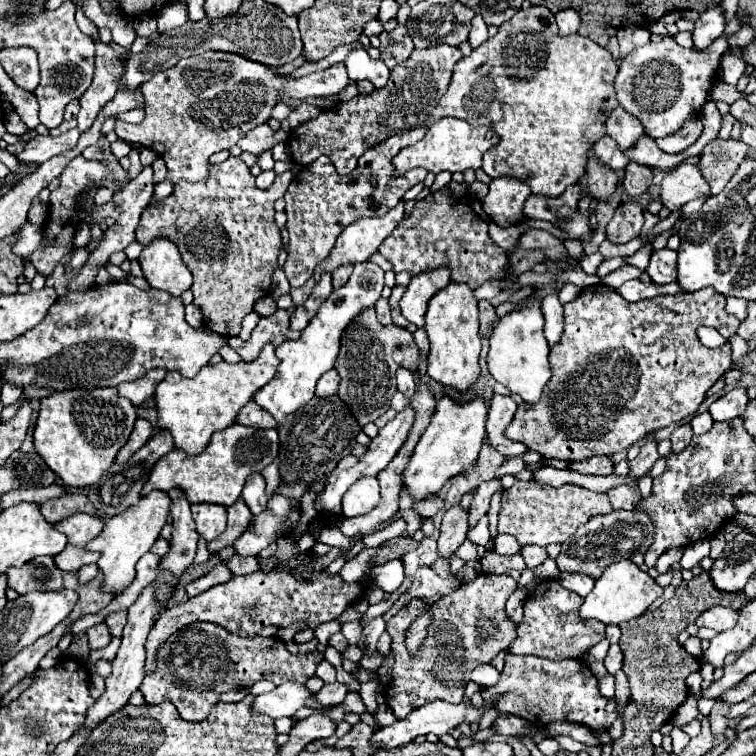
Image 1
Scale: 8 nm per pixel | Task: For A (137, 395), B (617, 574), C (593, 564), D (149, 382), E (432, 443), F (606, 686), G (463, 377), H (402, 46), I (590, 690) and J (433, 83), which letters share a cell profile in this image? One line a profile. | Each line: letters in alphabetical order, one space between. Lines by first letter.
A D
B
C
E
F
G
H
I
J

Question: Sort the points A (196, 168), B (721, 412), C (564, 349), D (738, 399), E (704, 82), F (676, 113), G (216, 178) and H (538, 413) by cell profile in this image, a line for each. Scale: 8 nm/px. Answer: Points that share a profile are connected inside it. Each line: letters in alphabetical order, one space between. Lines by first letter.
A
B D
C H
E F
G

